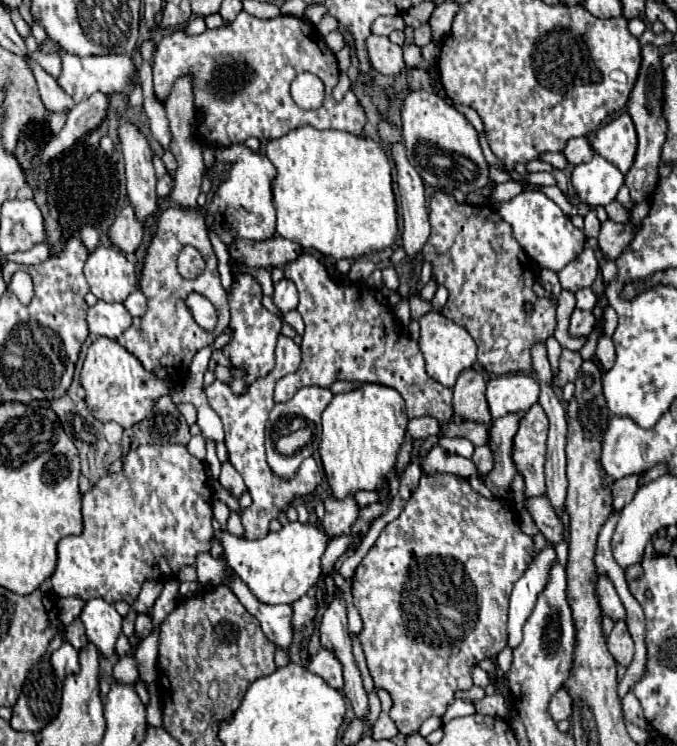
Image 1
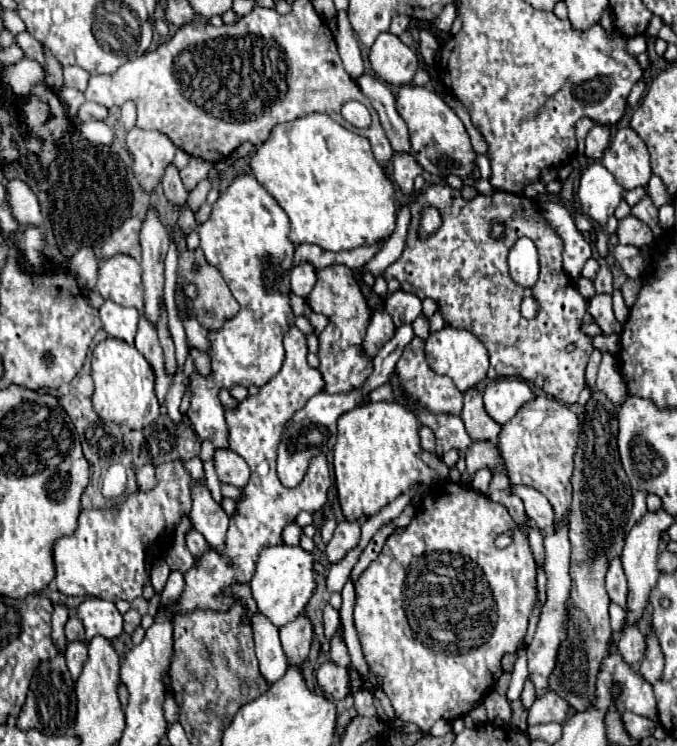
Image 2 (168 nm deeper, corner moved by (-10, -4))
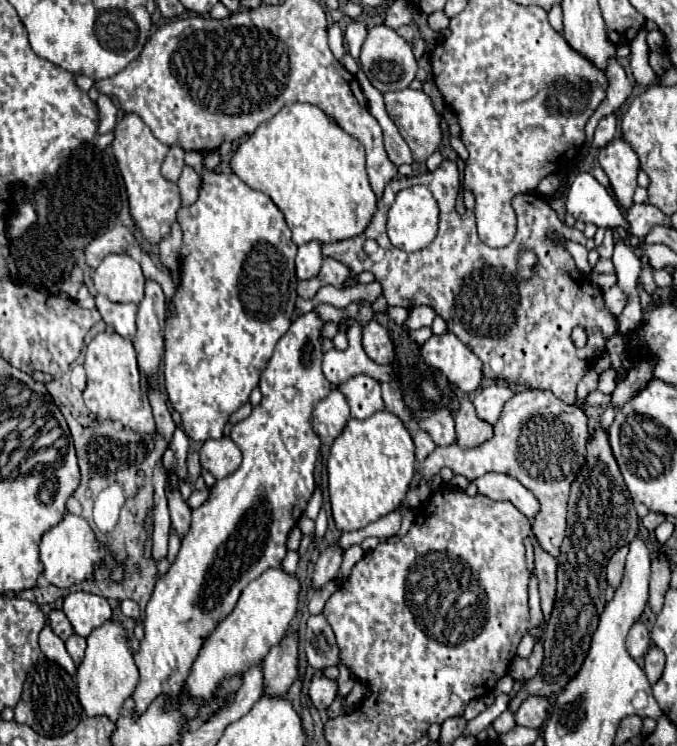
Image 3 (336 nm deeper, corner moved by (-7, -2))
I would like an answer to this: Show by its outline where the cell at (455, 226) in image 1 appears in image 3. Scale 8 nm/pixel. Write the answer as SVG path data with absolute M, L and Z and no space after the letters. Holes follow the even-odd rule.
M443 159L443 163L435 171L429 171L425 175L397 177L395 181L391 181L385 187L383 199L377 203L377 213L373 215L371 225L357 237L351 237L351 239L345 239L339 243L323 245L323 255L345 263L355 273L371 271L375 275L375 281L383 287L383 297L387 299L387 305L397 305L397 307L405 307L405 309L411 309L417 305L433 307L437 311L437 315L441 315L445 319L449 331L455 333L481 359L485 377L503 379L503 381L509 381L515 385L525 385L531 389L547 389L547 391L553 391L553 395L559 397L561 401L575 403L577 383L591 369L597 351L603 351L605 341L617 333L619 321L605 307L601 289L591 285L589 277L583 275L575 267L575 263L567 251L563 251L561 247L555 247L547 241L547 233L557 231L565 239L577 241L577 243L585 243L587 239L583 237L583 233L579 229L567 227L557 217L557 213L549 207L549 203L543 201L539 195L525 193L525 195L515 195L515 199L513 199L513 209L517 213L515 239L503 249L491 249L477 237L473 211L465 211L463 215L459 215L455 211L457 183L459 183L457 165L449 159ZM419 183L429 187L429 191L433 193L433 197L439 205L439 229L437 229L437 237L431 241L431 245L427 245L415 253L407 253L407 251L399 251L397 247L393 247L391 241L387 239L387 231L385 231L387 211L389 211L391 203L395 201L395 195L401 189L411 187L411 185L419 185ZM365 239L375 239L377 245L385 251L383 259L379 263L371 261L367 257L367 253L363 251ZM521 251L533 251L537 255L537 265L533 267L533 273L529 279L523 279L519 275L519 253ZM575 327L583 327L587 333L587 343L581 349L575 347L575 343L571 341L571 331Z

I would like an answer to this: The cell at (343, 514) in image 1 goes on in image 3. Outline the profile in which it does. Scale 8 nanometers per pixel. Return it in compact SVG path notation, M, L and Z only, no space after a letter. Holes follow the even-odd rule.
M337 545L327 547L319 555L319 559L317 559L315 567L313 567L313 577L311 577L313 589L323 589L329 581L333 581L337 577L339 567L341 567L341 557L343 557L343 553L341 553L341 549Z

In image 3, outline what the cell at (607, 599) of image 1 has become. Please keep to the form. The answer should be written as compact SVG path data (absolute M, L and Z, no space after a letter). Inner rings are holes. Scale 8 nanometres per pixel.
M621 547L615 551L615 555L609 559L607 563L607 583L611 587L619 587L621 579L623 579L623 569L625 569L625 557L627 557L629 547Z

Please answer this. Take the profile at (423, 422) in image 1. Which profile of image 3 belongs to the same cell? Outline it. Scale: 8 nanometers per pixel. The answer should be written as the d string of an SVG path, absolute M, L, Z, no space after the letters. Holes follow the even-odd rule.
M417 431L413 435L413 443L415 443L415 457L419 463L423 463L423 459L435 449L435 443L433 439L425 433L425 431Z

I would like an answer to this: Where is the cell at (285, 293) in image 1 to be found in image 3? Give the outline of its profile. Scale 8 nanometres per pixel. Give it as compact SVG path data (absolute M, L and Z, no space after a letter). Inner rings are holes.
M309 241L305 245L299 247L295 265L297 265L297 279L311 279L319 273L319 267L323 263L323 253L321 253L321 245L319 241Z

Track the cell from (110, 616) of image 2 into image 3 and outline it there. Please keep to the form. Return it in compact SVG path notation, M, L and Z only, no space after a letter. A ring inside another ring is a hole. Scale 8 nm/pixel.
M85 591L69 593L63 599L63 613L71 621L73 631L81 637L87 637L93 629L111 619L111 607L107 599Z

